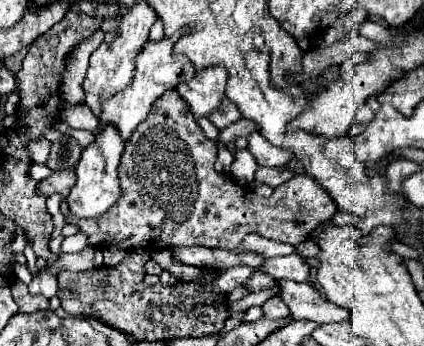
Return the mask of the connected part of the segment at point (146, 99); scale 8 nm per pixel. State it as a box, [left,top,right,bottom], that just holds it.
[97,37,195,141]

